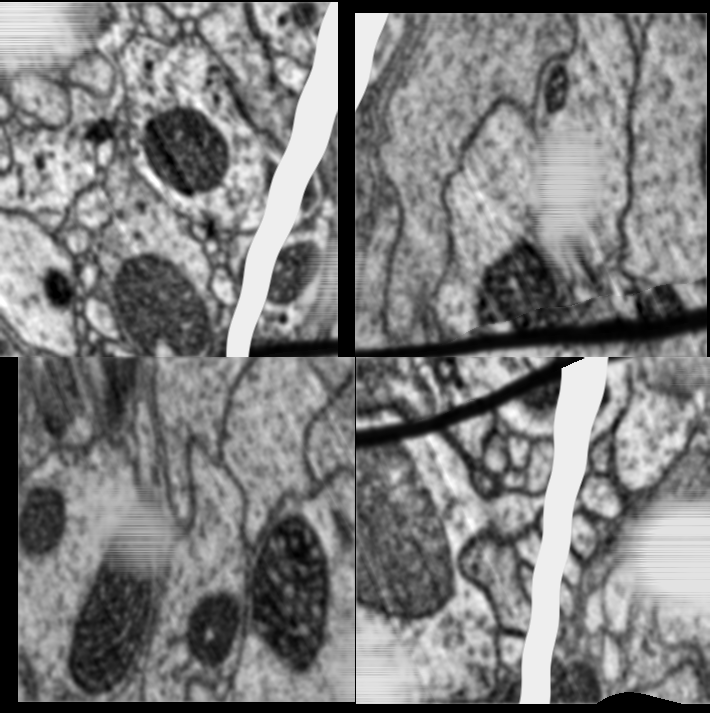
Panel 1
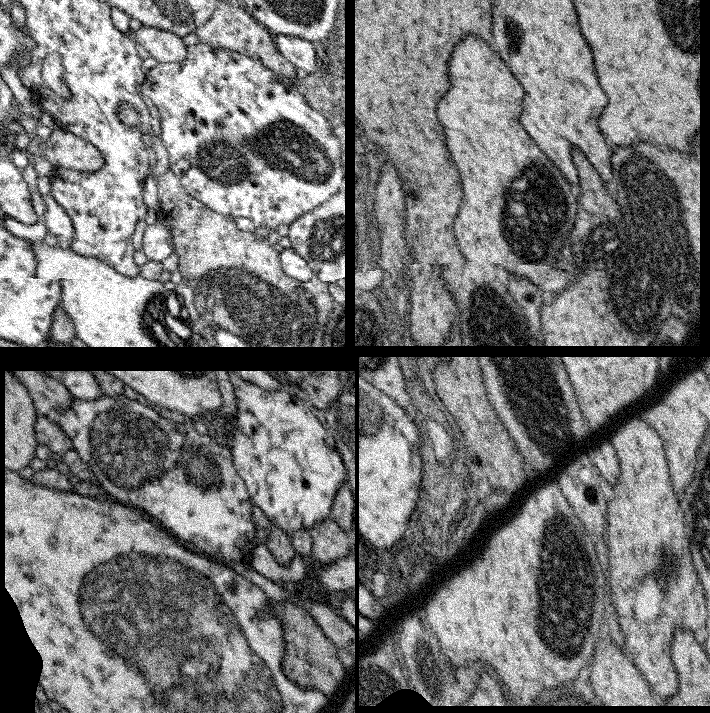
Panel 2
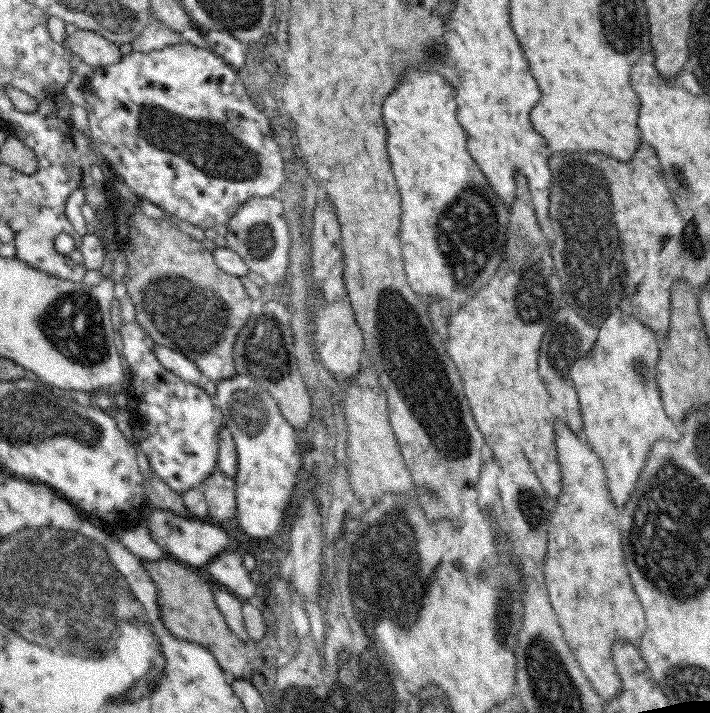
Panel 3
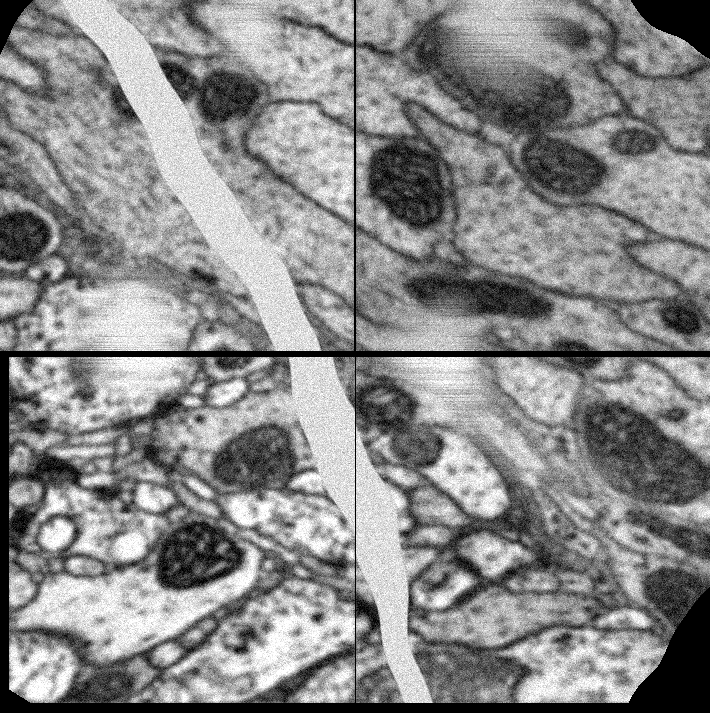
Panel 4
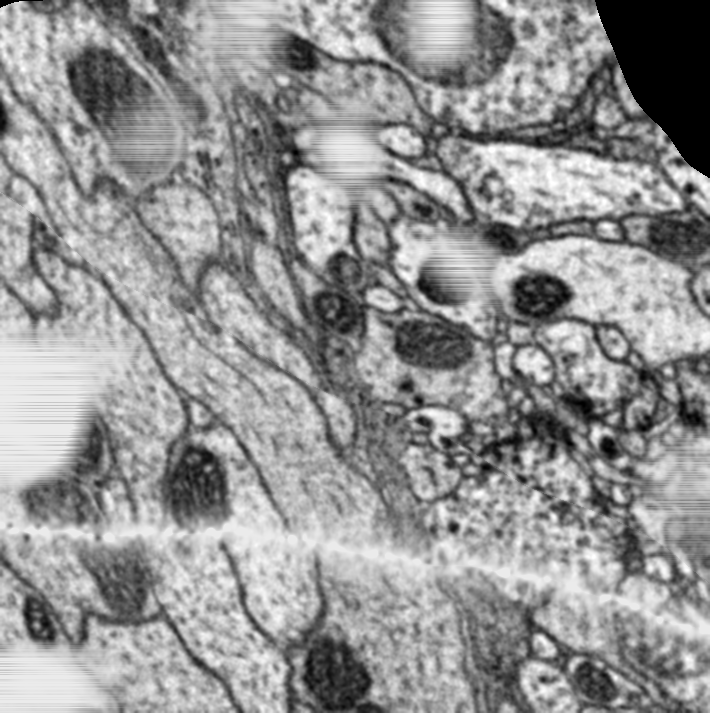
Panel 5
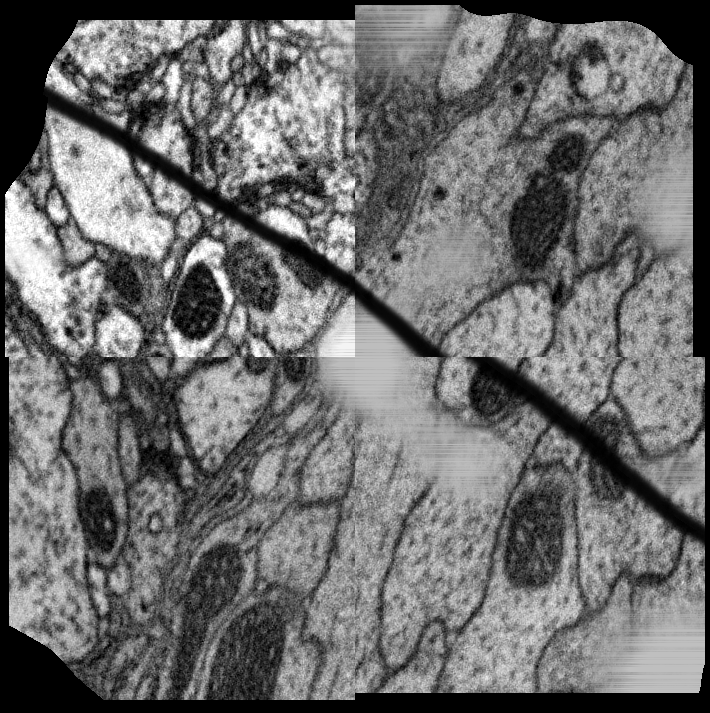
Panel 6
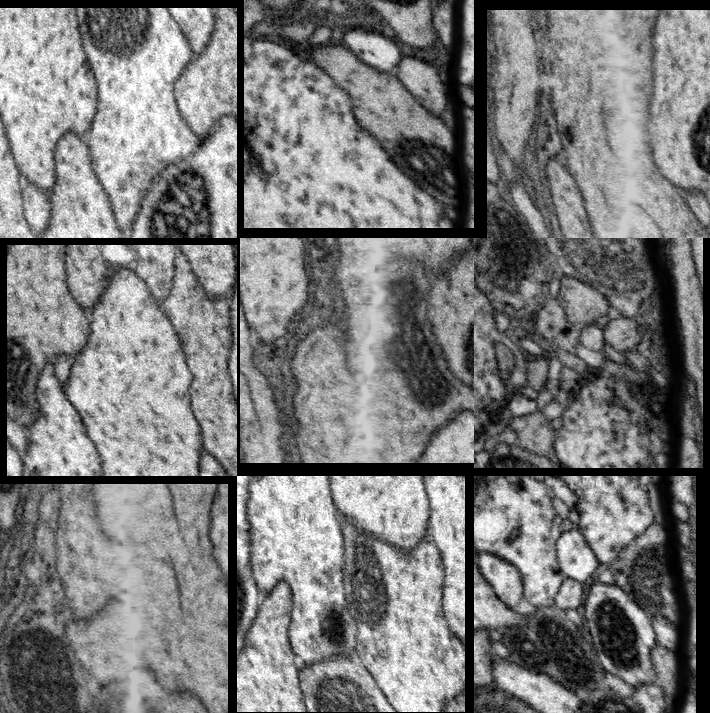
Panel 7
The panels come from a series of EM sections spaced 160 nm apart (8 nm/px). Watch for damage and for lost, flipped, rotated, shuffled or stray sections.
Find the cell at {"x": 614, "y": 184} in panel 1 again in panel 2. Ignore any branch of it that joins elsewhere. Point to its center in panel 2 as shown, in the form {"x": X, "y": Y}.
{"x": 535, "y": 32}

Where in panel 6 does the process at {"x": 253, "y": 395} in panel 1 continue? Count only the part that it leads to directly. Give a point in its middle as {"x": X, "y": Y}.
{"x": 494, "y": 656}

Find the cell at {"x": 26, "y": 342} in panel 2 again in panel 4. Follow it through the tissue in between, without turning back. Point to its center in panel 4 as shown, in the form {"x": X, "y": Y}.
{"x": 23, "y": 668}

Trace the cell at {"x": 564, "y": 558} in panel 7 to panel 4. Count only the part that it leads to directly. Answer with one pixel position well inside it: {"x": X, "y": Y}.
{"x": 150, "y": 497}

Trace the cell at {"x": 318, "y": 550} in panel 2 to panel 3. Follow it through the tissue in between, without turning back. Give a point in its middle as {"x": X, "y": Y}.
{"x": 219, "y": 489}

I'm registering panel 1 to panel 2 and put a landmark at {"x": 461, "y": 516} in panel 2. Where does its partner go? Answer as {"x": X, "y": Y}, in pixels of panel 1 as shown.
{"x": 699, "y": 484}

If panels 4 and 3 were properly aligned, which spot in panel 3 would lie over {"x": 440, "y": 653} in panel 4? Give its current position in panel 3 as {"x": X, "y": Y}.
{"x": 114, "y": 571}

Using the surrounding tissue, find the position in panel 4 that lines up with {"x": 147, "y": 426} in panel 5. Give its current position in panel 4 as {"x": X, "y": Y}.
{"x": 505, "y": 223}

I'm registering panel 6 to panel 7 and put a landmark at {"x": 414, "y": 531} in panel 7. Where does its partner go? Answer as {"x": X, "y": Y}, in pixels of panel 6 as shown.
{"x": 657, "y": 473}

